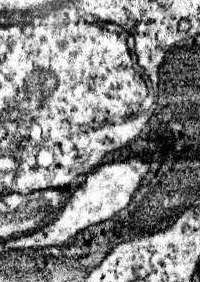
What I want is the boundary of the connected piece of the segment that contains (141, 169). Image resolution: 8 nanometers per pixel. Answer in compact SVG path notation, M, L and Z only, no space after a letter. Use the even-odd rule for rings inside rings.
M129 157L129 159L103 163L101 167L97 167L93 173L85 177L85 181L73 191L73 195L69 195L67 203L61 207L61 211L57 213L53 221L49 221L47 225L43 225L41 229L29 235L17 237L17 249L37 250L53 245L63 245L67 239L75 237L79 231L111 219L113 215L117 215L121 209L125 209L131 203L133 193L139 189L139 181L147 175L147 171L149 171L149 165L143 157Z

